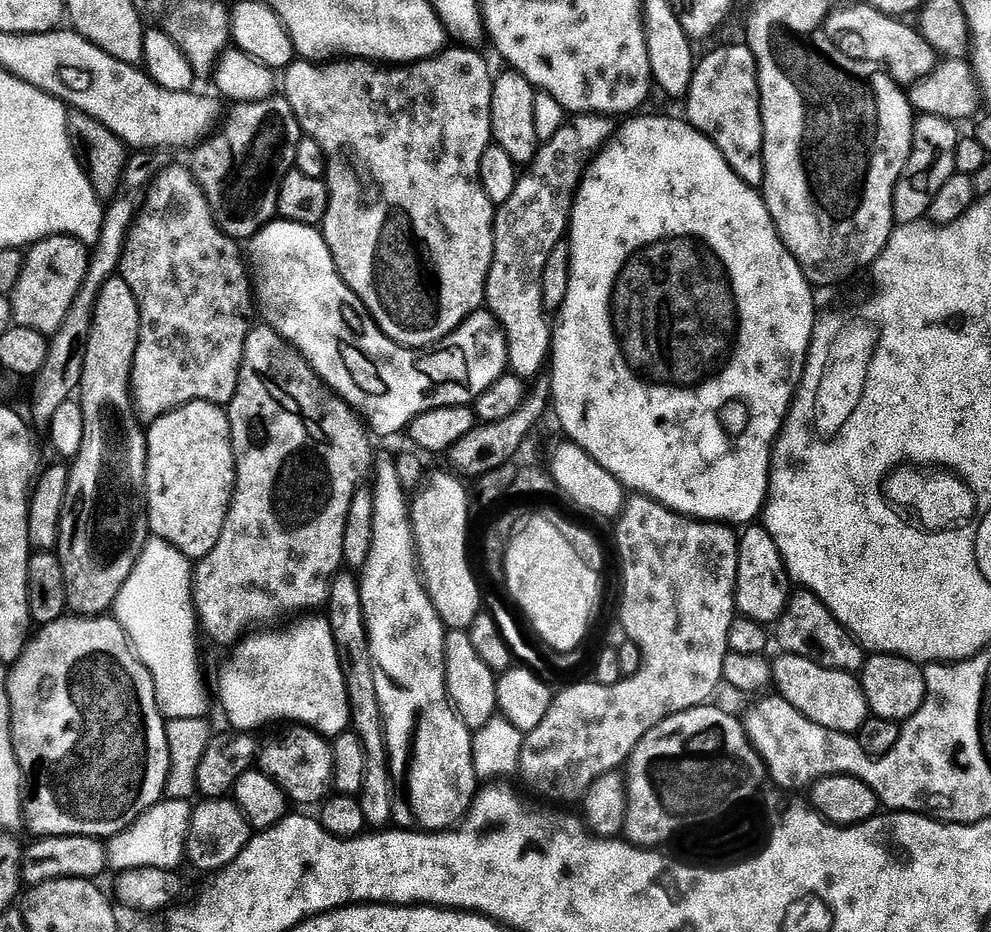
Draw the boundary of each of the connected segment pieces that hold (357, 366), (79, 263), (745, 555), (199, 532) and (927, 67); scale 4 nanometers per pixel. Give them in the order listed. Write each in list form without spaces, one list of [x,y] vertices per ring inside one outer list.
[[[277,218],[252,237],[246,248],[246,256],[250,261],[254,296],[259,311],[261,308],[268,319],[265,320],[267,327],[273,328],[281,338],[300,349],[320,379],[361,417],[366,418],[367,427],[375,435],[376,432],[380,436],[403,433],[414,418],[435,408],[475,405],[477,398],[490,390],[499,376],[505,375],[508,368],[508,340],[500,321],[487,310],[470,314],[445,340],[439,340],[423,350],[394,343],[377,326],[350,286],[346,286],[319,227]]]
[[[45,236],[31,245],[24,258],[22,278],[18,278],[18,286],[10,293],[13,321],[19,327],[38,330],[43,336],[55,336],[78,298],[89,255],[89,249],[72,236]]]
[[[748,526],[739,533],[740,549],[738,550],[738,574],[736,575],[736,611],[739,615],[757,620],[765,626],[775,625],[790,595],[790,577],[784,568],[784,559],[774,546],[763,526]]]
[[[196,400],[193,404],[183,404],[172,412],[167,412],[162,418],[151,421],[148,433],[148,473],[146,474],[146,491],[148,494],[148,526],[151,535],[158,540],[170,542],[170,546],[178,549],[183,556],[193,562],[203,560],[218,542],[222,534],[222,526],[228,517],[228,508],[232,504],[232,492],[236,488],[236,459],[232,453],[232,428],[228,424],[227,411],[221,405],[208,404],[204,400]]]
[[[860,2],[853,8],[842,6],[829,14],[822,25],[822,31],[836,44],[848,48],[853,44],[862,55],[876,64],[885,64],[888,75],[901,86],[913,86],[928,78],[938,65],[938,53],[930,42],[915,27],[912,28],[903,19],[887,16],[877,8],[871,8],[866,2]]]

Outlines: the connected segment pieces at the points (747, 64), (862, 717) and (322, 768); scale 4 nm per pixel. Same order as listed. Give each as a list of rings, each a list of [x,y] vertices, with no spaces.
[[[747,43],[716,48],[697,63],[687,104],[687,123],[697,128],[723,154],[729,166],[751,188],[759,189],[764,182],[764,127],[756,59]]]
[[[780,654],[777,657],[772,664],[774,688],[786,702],[790,702],[790,706],[823,728],[849,734],[860,731],[870,715],[870,709],[861,681],[853,673],[823,668],[797,656]]]
[[[288,727],[292,728],[259,745],[258,770],[278,782],[289,801],[319,805],[329,795],[334,784],[333,745],[313,728]]]

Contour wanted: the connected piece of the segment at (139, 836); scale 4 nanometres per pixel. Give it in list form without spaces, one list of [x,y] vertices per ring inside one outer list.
[[[163,799],[142,815],[124,832],[109,839],[109,867],[116,872],[136,868],[173,871],[187,853],[190,818],[193,805],[186,800]]]

